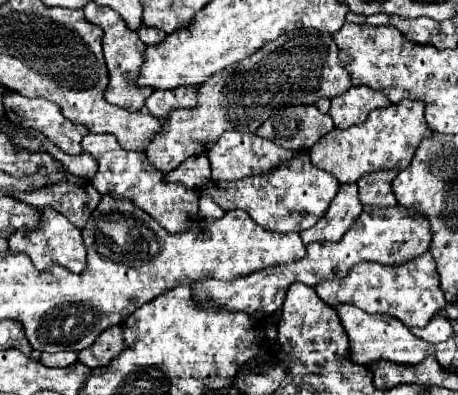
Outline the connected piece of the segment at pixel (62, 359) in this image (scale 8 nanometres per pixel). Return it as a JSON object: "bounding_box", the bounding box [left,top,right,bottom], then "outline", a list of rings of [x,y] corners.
{"bounding_box":[40,351,78,367],"outline":[[[60,351],[60,353],[54,353],[54,355],[42,353],[40,361],[46,367],[70,367],[70,365],[74,365],[74,361],[78,361],[78,355],[72,353],[72,351]]]}

